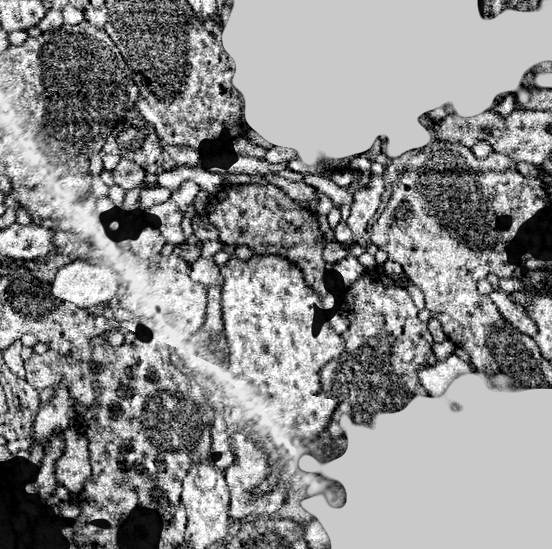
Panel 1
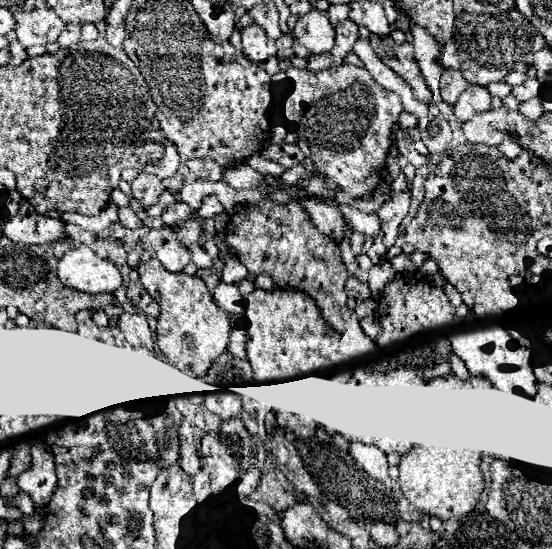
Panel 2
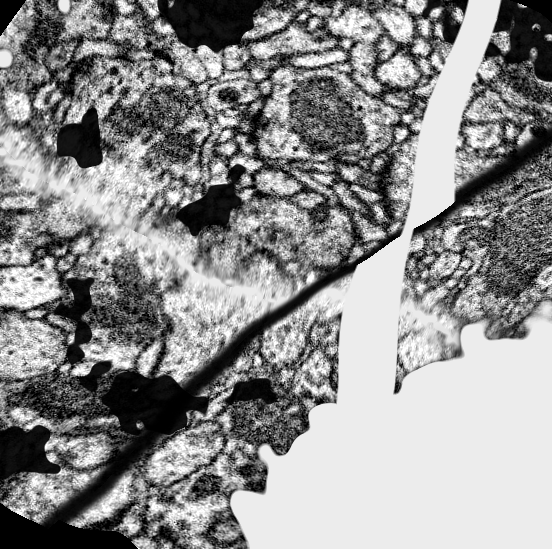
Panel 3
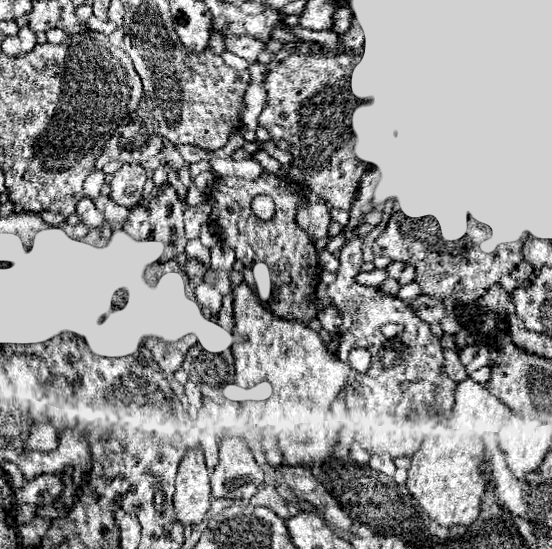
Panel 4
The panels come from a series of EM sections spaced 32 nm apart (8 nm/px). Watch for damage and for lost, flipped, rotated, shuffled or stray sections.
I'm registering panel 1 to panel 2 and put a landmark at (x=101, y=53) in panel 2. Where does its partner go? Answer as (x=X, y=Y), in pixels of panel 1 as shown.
(x=85, y=37)

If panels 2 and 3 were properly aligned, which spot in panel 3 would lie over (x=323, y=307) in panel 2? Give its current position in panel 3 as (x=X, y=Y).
(x=244, y=250)

